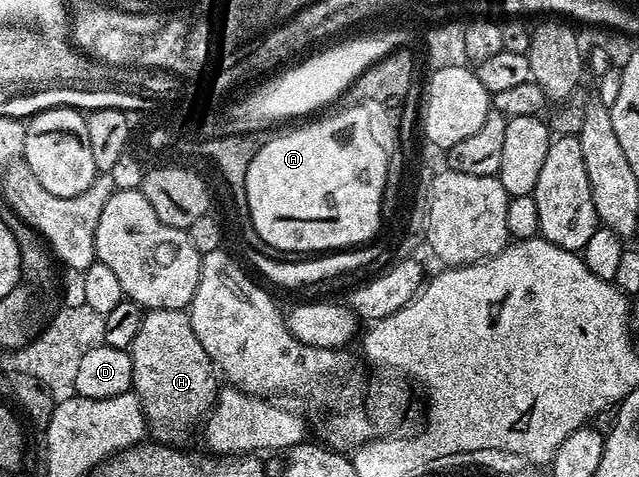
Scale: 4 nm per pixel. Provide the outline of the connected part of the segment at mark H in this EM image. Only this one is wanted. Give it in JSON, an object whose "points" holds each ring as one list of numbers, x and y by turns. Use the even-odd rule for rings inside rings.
{"points":[[151,309,142,316,138,334,128,347,133,364,133,388,141,401,141,409,145,412,145,424,161,443,181,443,189,433,193,424,200,422,213,408,213,402,219,392,218,374,214,362,210,361,203,343,199,343,199,335,195,335,195,327,191,327,191,319,185,309]]}

